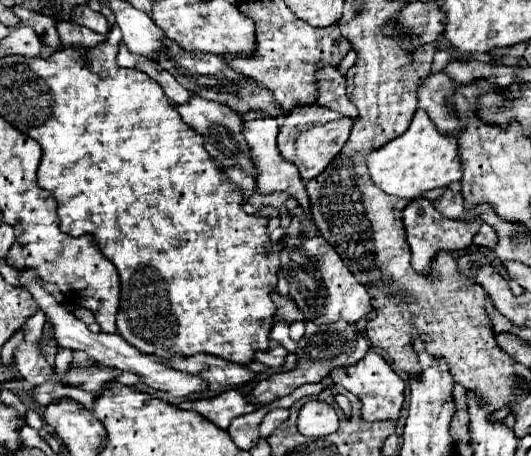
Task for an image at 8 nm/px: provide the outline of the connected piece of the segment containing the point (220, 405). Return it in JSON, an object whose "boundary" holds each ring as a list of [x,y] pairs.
{"boundary":[[[236,389],[222,391],[220,395],[210,397],[210,399],[192,401],[190,407],[196,409],[198,413],[206,413],[208,421],[218,425],[220,429],[228,429],[234,417],[258,409],[258,405],[248,405],[248,397]]]}

